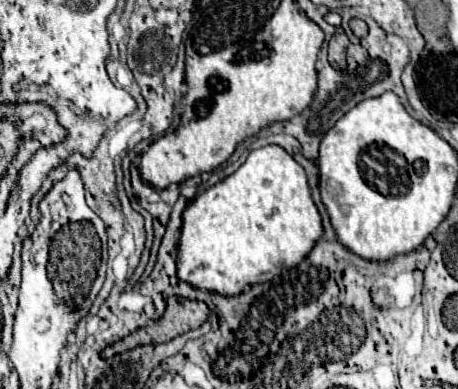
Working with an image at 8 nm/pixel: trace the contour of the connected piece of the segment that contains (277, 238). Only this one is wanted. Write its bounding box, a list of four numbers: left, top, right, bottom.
[178,145,322,297]

